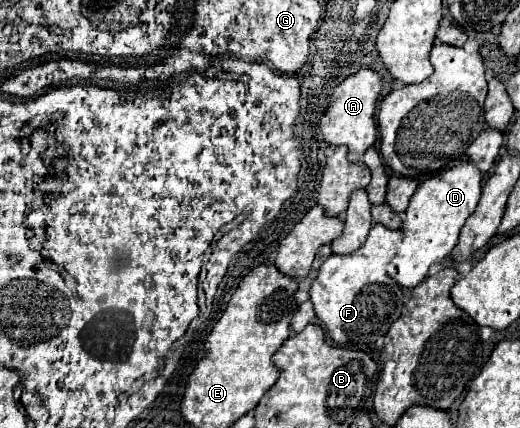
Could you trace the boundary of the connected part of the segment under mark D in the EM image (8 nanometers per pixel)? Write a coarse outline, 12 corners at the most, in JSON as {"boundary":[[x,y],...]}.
{"boundary":[[468,160],[424,180],[388,274],[418,286],[480,202]]}

